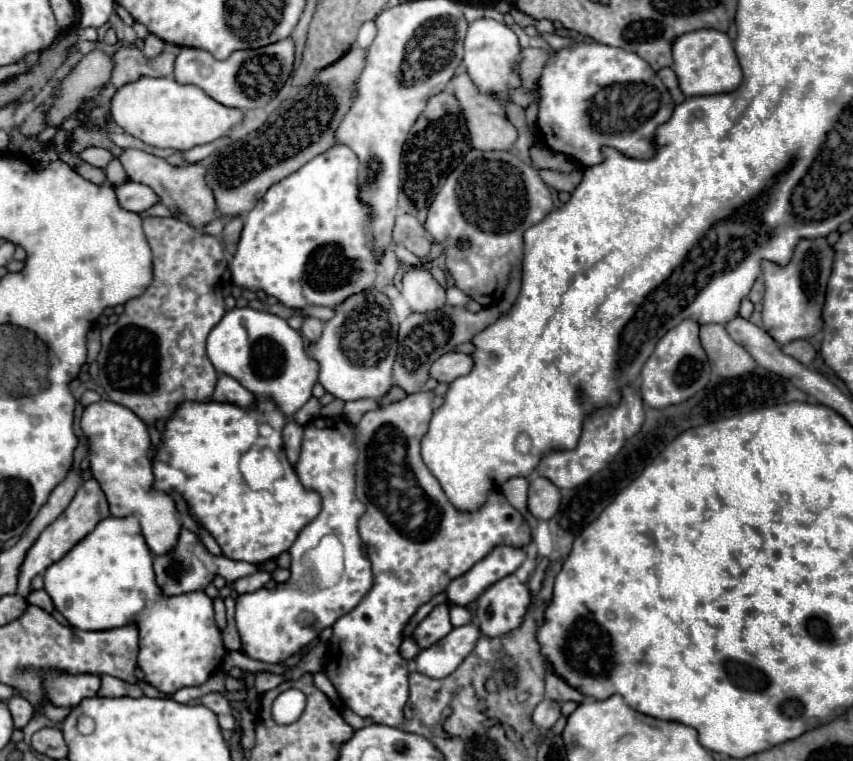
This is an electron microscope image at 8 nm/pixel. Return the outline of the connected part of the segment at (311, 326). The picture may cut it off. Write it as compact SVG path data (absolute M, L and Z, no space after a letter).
M306 317L304 319L304 323L302 323L302 329L300 329L300 333L310 341L310 343L314 343L314 341L318 341L318 337L322 335L322 321L318 321L318 319L314 319L314 317Z

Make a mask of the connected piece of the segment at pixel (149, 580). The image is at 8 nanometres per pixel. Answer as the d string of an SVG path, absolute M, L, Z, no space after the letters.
M106 517L94 531L90 531L70 553L60 561L52 563L44 573L44 589L52 597L56 609L70 621L72 627L84 631L106 631L122 625L136 623L139 629L139 652L137 664L144 671L146 683L162 693L174 693L182 687L202 685L220 667L226 649L222 635L214 623L212 599L204 591L184 593L176 597L162 595L154 579L152 553L142 537L140 523L136 517Z

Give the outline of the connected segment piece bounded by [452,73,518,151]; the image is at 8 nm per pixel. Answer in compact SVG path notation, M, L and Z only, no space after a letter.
M460 73L452 79L452 93L458 97L458 103L462 107L462 113L466 117L466 125L468 125L468 133L470 133L470 143L474 149L482 149L482 151L508 151L514 147L514 141L518 137L518 129L508 121L504 107L494 101L488 95L482 95L476 85L472 83L472 79L466 73Z

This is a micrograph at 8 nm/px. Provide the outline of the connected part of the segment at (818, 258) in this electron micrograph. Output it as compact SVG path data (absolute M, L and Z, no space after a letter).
M826 237L802 239L794 247L794 257L788 265L774 265L762 261L762 281L766 287L762 301L764 329L774 337L776 343L786 345L794 339L812 337L822 329L822 307L826 301L826 285L832 273L834 247Z

